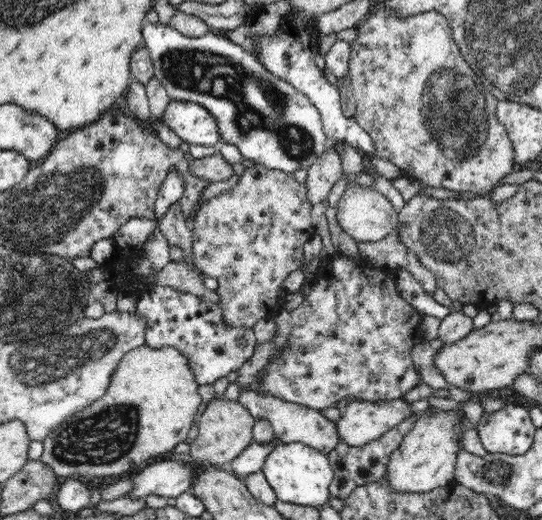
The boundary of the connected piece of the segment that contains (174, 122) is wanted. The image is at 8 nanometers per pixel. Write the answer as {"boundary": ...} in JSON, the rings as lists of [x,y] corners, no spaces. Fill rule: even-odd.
{"boundary":[[[172,99],[158,122],[167,125],[188,145],[221,144],[216,120],[199,104]]]}

